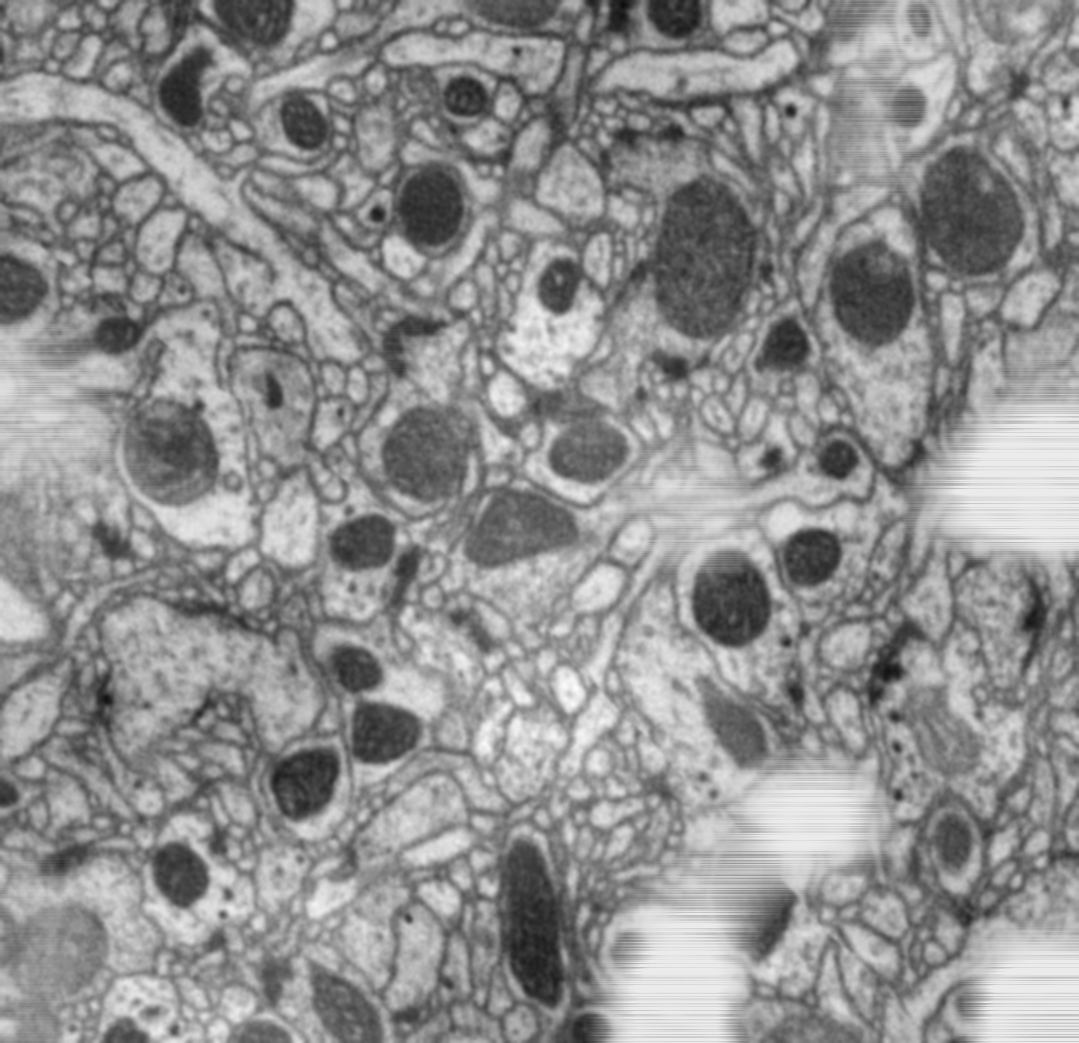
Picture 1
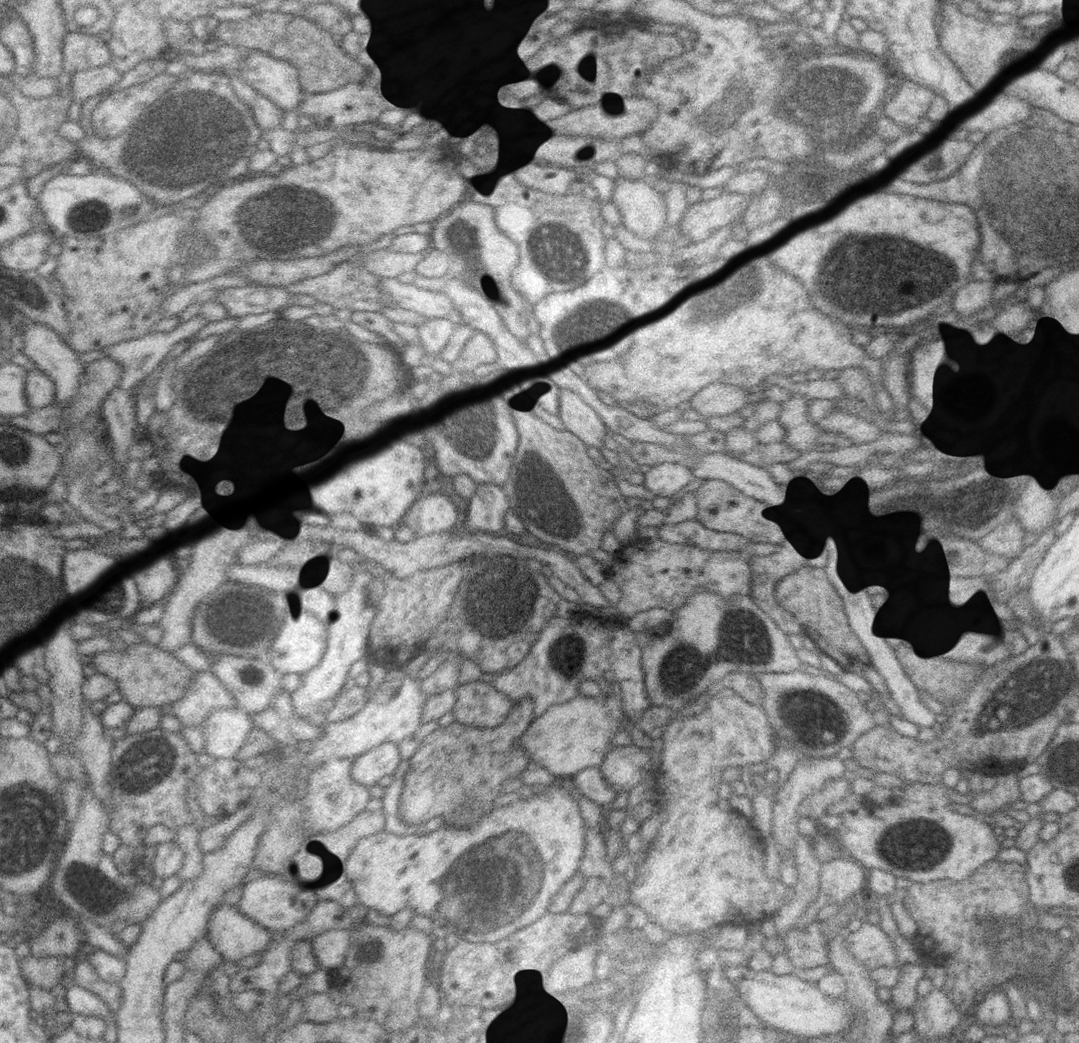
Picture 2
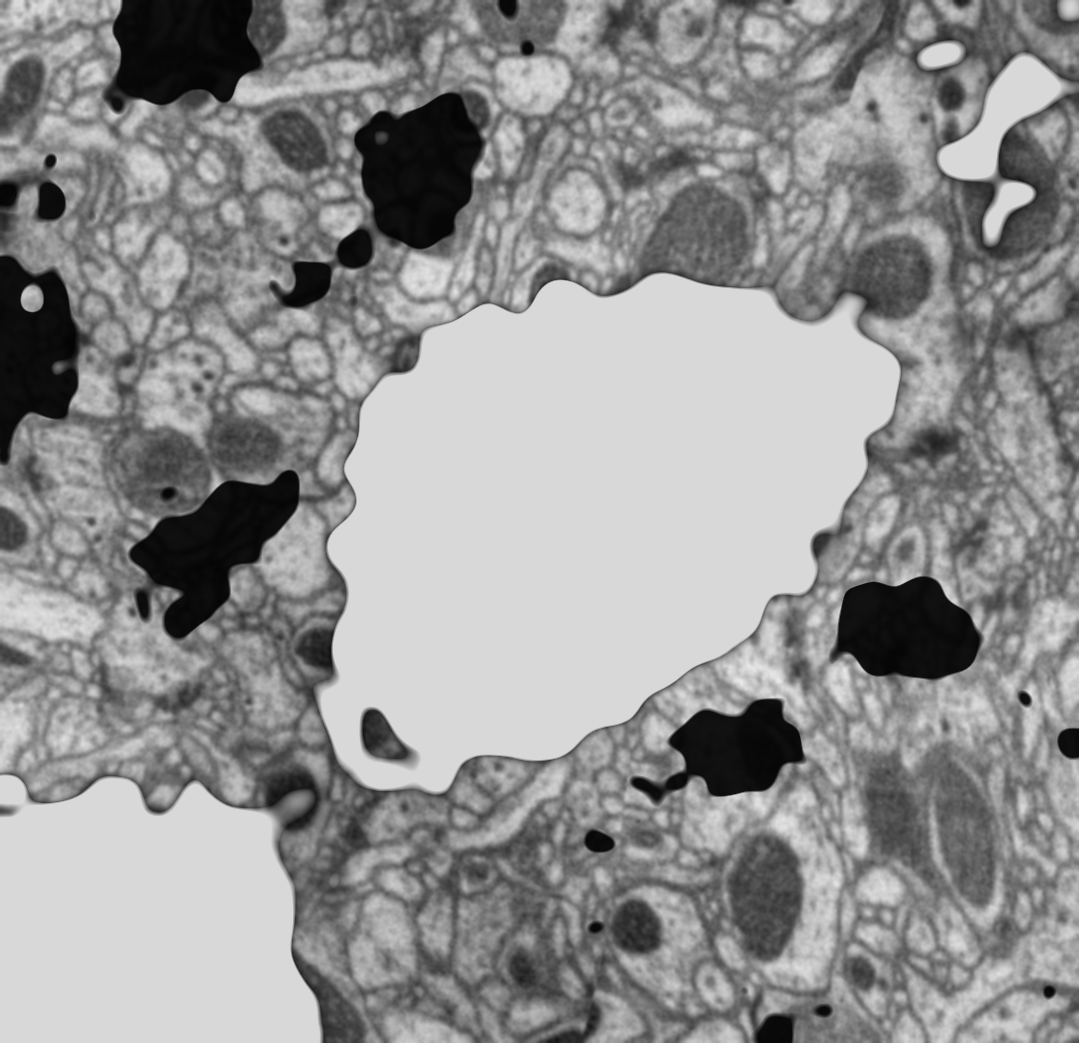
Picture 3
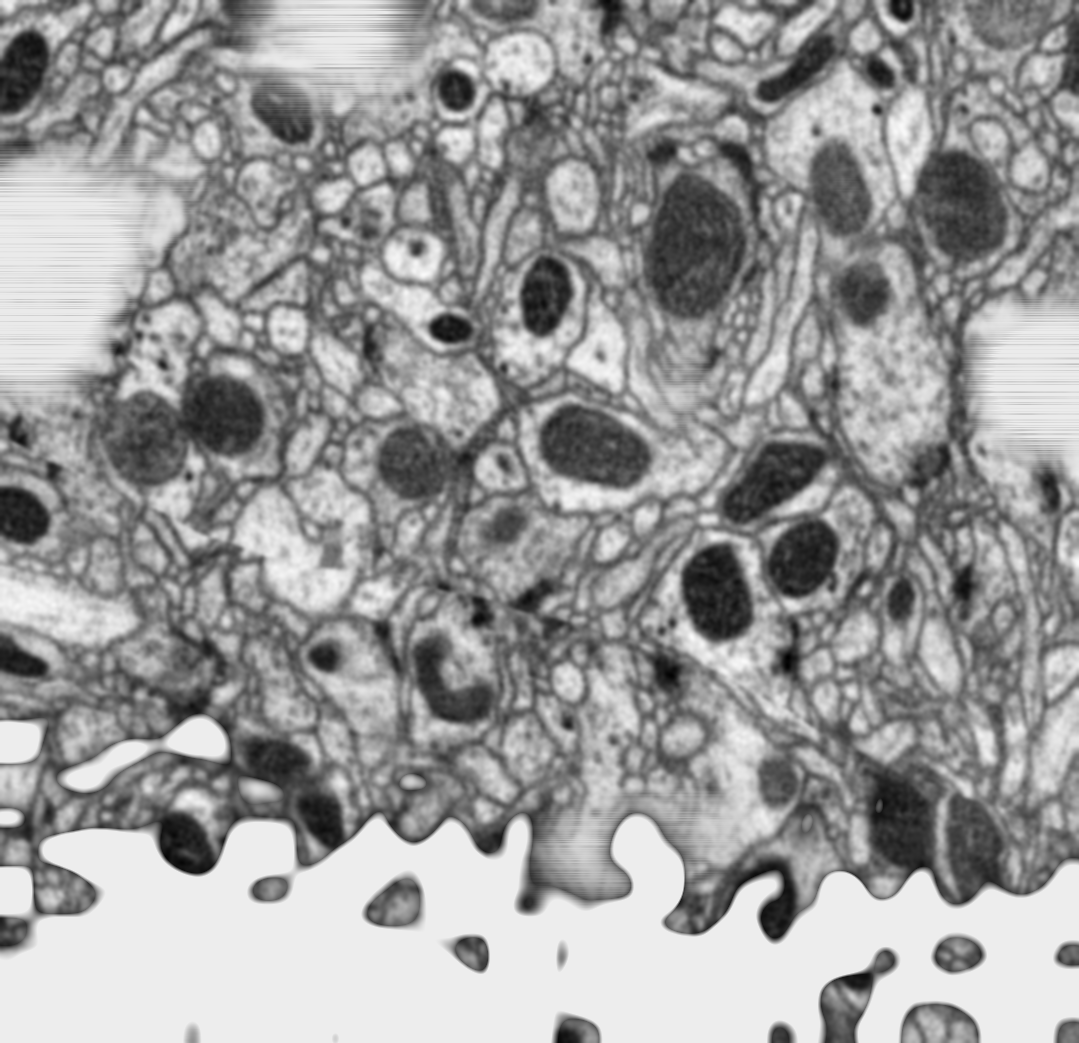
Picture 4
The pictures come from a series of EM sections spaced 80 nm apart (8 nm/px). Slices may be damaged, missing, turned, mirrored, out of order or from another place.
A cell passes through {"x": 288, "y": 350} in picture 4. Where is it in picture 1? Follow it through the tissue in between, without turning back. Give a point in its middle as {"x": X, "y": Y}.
{"x": 284, "y": 321}

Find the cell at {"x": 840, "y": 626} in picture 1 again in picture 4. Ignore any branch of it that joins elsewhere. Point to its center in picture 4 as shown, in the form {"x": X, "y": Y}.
{"x": 857, "y": 638}

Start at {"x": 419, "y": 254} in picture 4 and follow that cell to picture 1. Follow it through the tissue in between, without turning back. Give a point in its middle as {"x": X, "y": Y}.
{"x": 401, "y": 256}

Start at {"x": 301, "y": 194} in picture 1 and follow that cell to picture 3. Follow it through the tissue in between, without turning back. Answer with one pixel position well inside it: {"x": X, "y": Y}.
{"x": 340, "y": 222}

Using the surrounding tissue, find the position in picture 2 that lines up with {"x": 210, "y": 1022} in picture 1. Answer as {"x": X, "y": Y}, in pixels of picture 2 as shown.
{"x": 1057, "y": 809}

